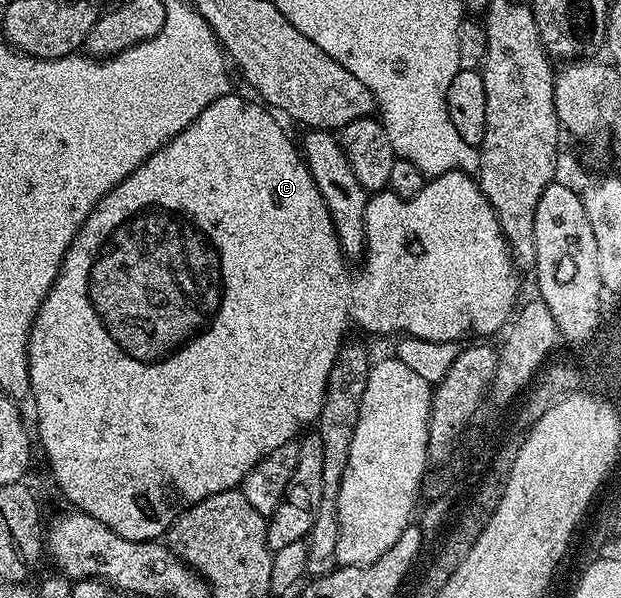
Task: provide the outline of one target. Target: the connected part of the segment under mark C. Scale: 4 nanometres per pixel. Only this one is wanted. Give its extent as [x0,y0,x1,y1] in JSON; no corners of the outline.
[29,93,520,543]

